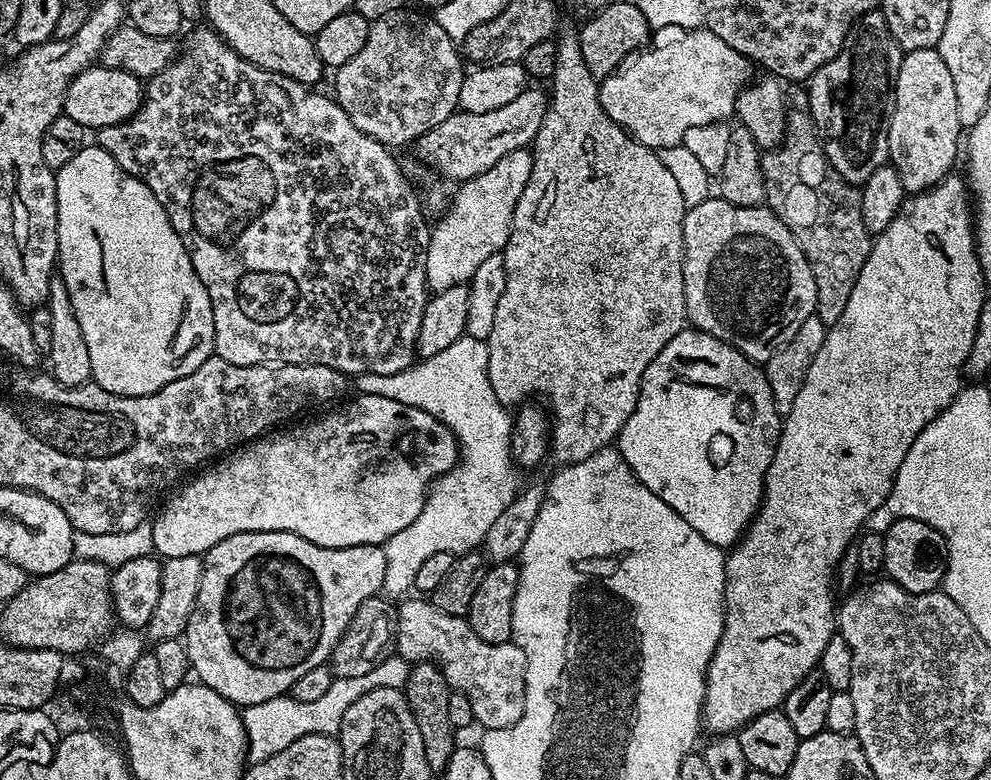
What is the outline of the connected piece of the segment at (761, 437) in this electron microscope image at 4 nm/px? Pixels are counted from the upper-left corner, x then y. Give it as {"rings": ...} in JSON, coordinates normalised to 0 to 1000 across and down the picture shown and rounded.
{"rings":[[[692,418],[684,428],[680,428],[680,433],[676,433],[676,438],[672,438],[672,444],[668,444],[668,449],[664,449],[660,464],[656,464],[656,469],[652,469],[650,482],[646,486],[646,504],[642,524],[640,531],[636,531],[636,536],[632,536],[632,546],[628,546],[624,560],[624,578],[628,588],[636,597],[639,608],[650,619],[652,628],[664,633],[664,638],[668,638],[668,644],[672,644],[672,649],[676,649],[676,654],[680,654],[685,662],[692,664],[692,669],[696,669],[696,674],[700,674],[700,679],[704,679],[704,685],[708,685],[708,690],[712,690],[712,695],[735,705],[751,686],[767,651],[767,641],[771,636],[773,603],[777,603],[783,568],[787,565],[788,542],[789,535],[783,524],[774,476],[764,463],[753,459],[748,451],[741,449],[741,444],[737,444],[716,428],[706,426],[700,419]]]}

